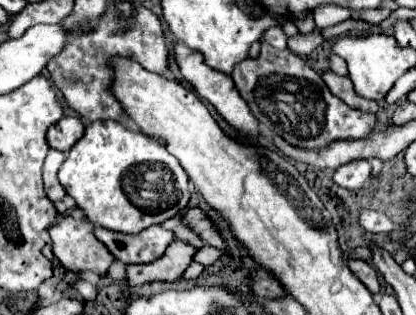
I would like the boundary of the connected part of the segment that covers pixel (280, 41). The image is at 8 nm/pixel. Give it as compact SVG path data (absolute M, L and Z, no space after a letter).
M273 26L273 28L269 28L269 30L263 34L263 40L265 40L265 42L269 42L271 46L279 48L279 50L287 48L287 36L283 34L281 26Z

